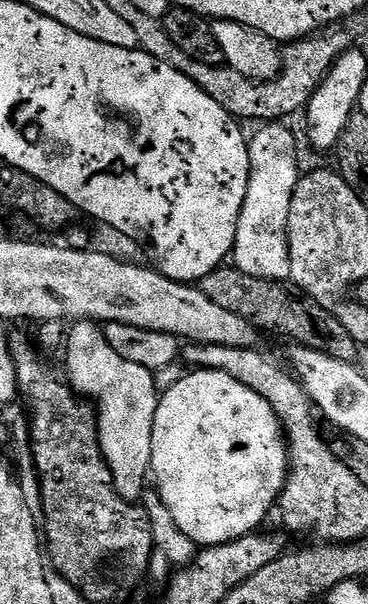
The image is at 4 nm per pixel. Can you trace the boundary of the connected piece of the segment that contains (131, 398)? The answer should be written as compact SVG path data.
M78 320L67 329L64 354L68 383L81 397L94 401L98 409L100 449L118 494L124 500L139 501L146 491L144 479L149 479L152 470L154 414L161 398L155 375L146 366L117 354L95 320Z

